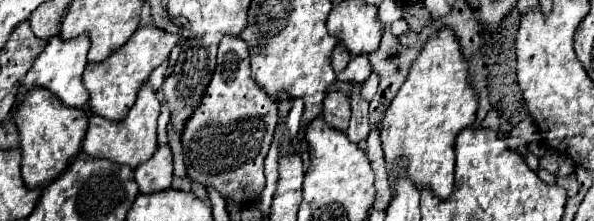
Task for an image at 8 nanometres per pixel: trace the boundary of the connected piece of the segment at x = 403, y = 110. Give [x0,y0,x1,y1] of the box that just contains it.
[381,27,477,199]

